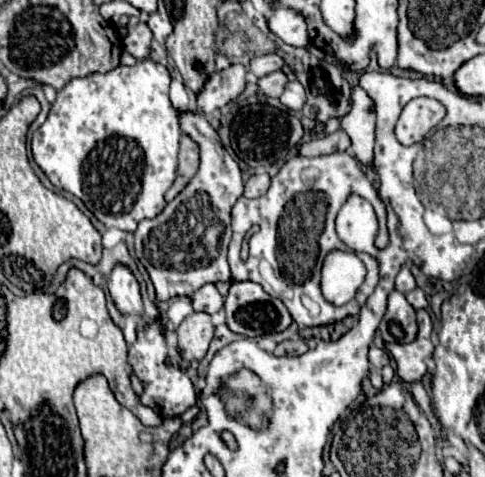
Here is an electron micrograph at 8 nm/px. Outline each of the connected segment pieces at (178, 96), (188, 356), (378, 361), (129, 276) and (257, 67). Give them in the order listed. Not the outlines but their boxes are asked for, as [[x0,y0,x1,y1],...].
[[171,79,189,113],[177,313,213,361],[369,345,389,369],[109,263,143,315],[247,55,285,77]]

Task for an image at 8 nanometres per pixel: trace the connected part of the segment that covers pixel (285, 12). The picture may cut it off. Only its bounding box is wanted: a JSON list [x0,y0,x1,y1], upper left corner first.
[267,9,309,47]

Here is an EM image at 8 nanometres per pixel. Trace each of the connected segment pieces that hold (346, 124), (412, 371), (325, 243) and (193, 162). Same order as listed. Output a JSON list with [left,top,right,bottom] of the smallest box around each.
[[341,85,377,185],[385,309,435,385],[229,153,387,327],[165,135,199,203]]

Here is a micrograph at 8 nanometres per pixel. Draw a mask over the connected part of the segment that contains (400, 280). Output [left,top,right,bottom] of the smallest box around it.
[395,265,417,293]

